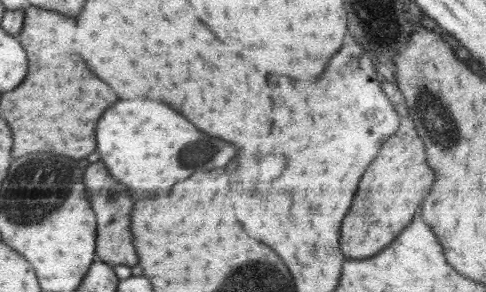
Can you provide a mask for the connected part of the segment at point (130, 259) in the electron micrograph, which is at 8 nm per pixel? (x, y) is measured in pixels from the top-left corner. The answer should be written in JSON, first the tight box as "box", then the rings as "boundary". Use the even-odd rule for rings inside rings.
{"box":[83,161,139,267],"boundary":[[[98,161],[87,170],[83,176],[83,182],[87,186],[87,194],[91,207],[96,214],[96,255],[101,262],[109,264],[111,267],[125,265],[133,267],[139,258],[135,252],[133,234],[131,234],[131,214],[133,202],[131,190],[125,184],[119,184],[105,168],[103,161]]]}

